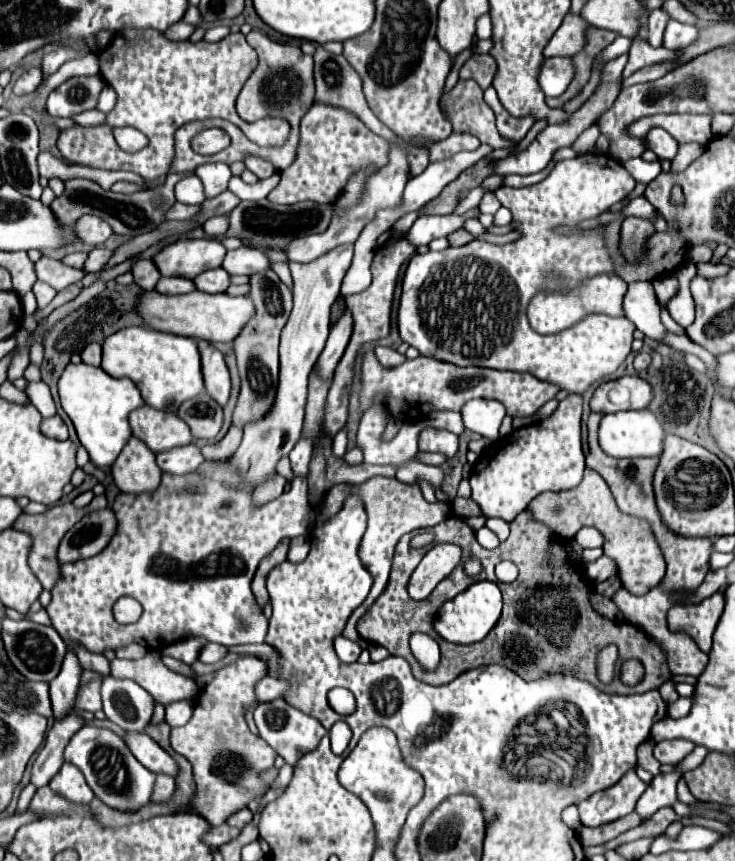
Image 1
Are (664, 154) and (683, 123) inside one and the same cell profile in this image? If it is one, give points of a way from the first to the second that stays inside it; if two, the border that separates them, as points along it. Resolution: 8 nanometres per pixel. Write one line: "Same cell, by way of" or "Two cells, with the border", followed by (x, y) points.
Two cells, with the border (646, 137), (647, 132), (649, 132), (651, 128), (662, 128), (665, 129), (671, 136), (673, 136), (675, 140), (677, 140), (678, 145)

